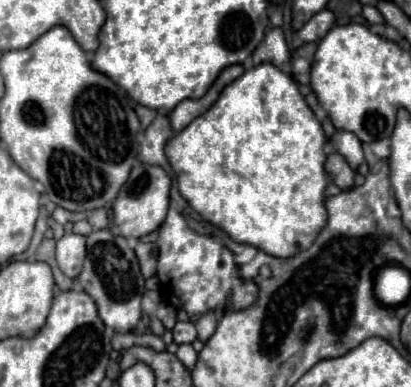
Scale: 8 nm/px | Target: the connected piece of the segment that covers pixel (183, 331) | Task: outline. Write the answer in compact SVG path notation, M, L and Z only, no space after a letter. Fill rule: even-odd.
M177 322L173 328L173 338L177 344L193 344L197 340L195 324L191 322Z

